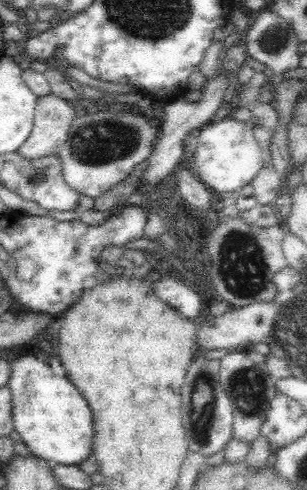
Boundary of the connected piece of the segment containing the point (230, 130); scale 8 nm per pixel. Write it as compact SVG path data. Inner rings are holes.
M233 118L219 119L199 129L198 145L190 166L217 197L245 187L268 162L265 147L258 142L255 133L256 130L248 127L245 122L235 121Z

